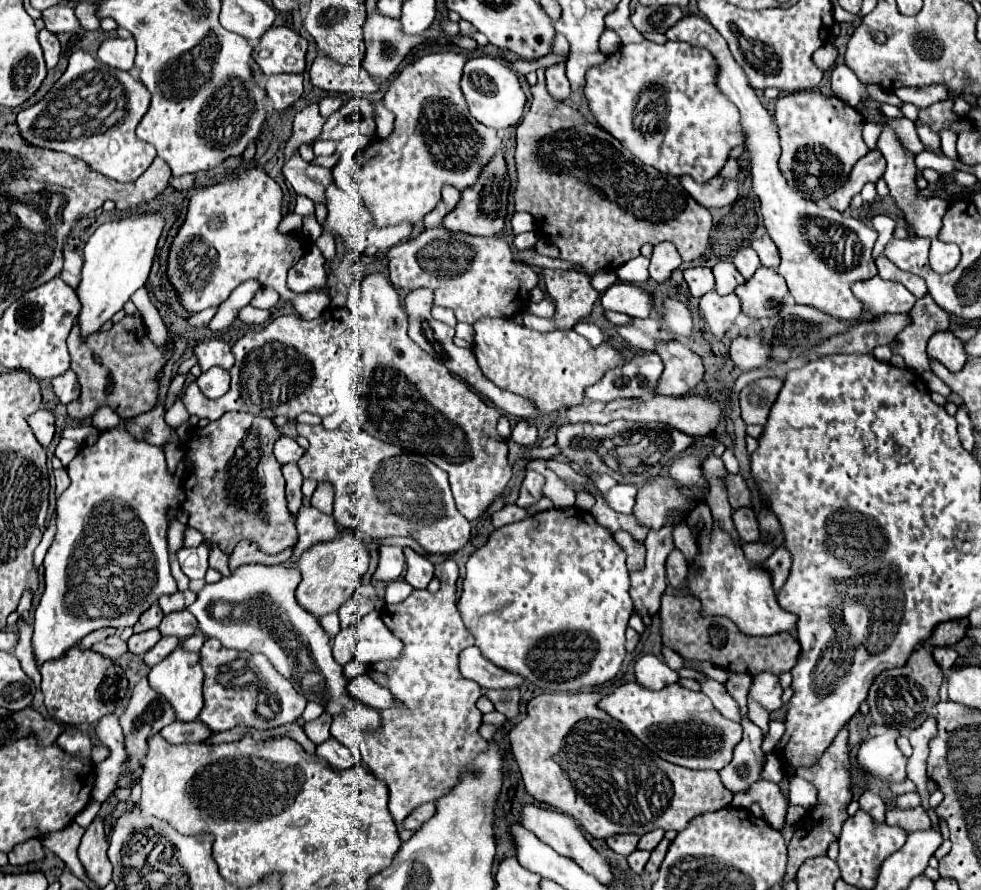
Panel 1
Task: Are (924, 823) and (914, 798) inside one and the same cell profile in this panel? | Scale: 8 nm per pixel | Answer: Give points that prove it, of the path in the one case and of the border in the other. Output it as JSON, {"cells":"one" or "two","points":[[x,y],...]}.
{"cells":"two","points":[[893,804],[895,806],[898,806],[900,809],[914,809],[914,807],[919,807],[922,805]]}

